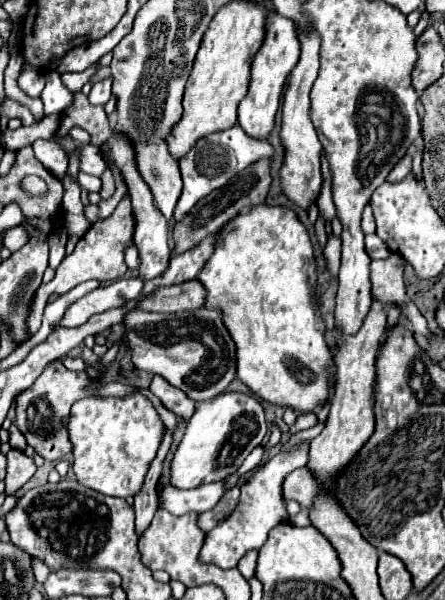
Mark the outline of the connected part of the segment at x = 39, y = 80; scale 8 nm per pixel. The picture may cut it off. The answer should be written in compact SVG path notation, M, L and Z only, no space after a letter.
M25 69L23 75L19 77L19 87L29 95L29 97L40 97L43 87L45 87L45 73Z

